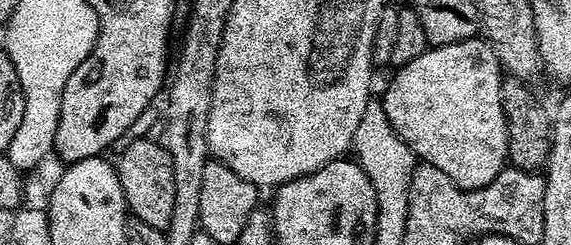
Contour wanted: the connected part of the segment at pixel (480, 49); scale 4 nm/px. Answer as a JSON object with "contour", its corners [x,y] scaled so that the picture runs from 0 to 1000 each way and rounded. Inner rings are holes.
{"contour":[[[830,155],[813,163],[811,171],[797,171],[795,180],[753,188],[744,200],[741,220],[734,220],[734,237],[701,265],[690,294],[695,298],[683,318],[681,347],[674,359],[674,392],[671,388],[678,482],[683,490],[683,514],[690,522],[699,563],[725,620],[732,657],[776,694],[776,710],[783,710],[783,727],[790,727],[790,743],[797,743],[797,759],[804,759],[806,767],[844,767],[846,759],[853,759],[853,743],[865,735],[888,682],[891,600],[888,596],[888,514],[884,510],[881,416],[877,412],[881,282],[877,257],[870,249],[870,229],[863,216],[863,196],[856,176],[848,159]]]}

